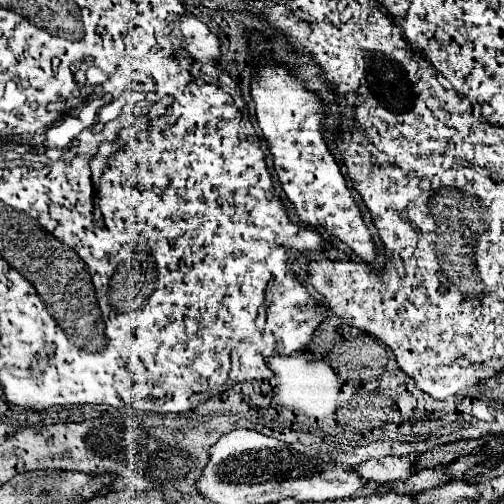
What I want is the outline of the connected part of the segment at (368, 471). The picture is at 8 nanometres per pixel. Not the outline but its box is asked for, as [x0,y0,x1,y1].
[356,457,412,483]

